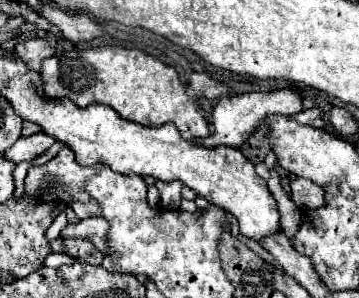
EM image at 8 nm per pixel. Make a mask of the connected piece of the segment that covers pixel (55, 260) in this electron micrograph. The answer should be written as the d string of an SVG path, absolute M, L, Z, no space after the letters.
M50 254L44 264L50 268L60 268L62 264L74 264L74 262L76 258L70 258L70 254Z

